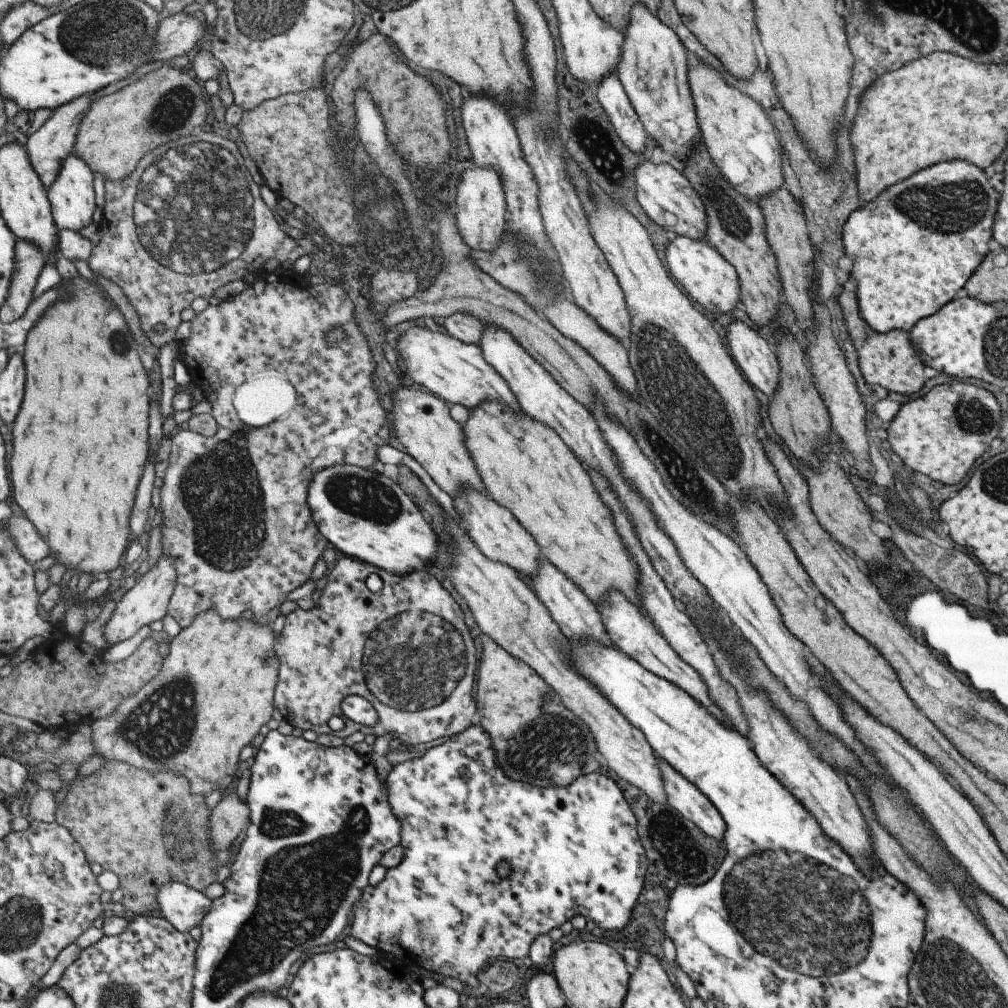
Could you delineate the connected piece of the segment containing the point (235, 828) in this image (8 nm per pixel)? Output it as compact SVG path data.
M233 789L216 804L209 818L212 842L217 850L227 850L251 824L248 800L241 800Z

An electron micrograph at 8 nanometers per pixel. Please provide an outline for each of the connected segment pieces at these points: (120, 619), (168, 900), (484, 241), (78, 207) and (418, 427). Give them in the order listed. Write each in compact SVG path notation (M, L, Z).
M162 555L148 573L136 581L135 586L118 601L110 621L105 626L105 630L102 630L105 640L114 645L117 642L129 640L143 626L147 626L155 620L163 621L169 615L169 605L177 586L177 579L178 568L174 558L169 555Z
M167 883L160 888L158 896L160 916L169 919L177 930L193 930L200 927L213 908L214 900L203 891L183 883Z
M491 167L467 169L459 175L454 220L461 240L471 251L493 251L502 238L505 221L504 194L500 178Z
M75 150L65 159L57 180L48 188L48 195L59 230L78 231L94 222L97 196L95 196L95 174L93 172L92 166L75 153Z
M406 383L398 386L393 398L393 430L407 454L416 460L433 482L450 497L458 494L458 487L465 484L486 494L476 466L465 446L462 426L451 419L449 405L439 397L412 389Z

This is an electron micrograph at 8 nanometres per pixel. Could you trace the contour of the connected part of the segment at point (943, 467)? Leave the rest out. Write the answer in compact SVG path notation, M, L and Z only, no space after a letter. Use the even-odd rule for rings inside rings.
M951 382L934 386L921 398L904 402L897 414L879 434L884 446L902 460L905 469L921 472L931 480L959 484L971 464L985 452L989 442L997 437L1001 423L1001 408L990 392L969 382Z

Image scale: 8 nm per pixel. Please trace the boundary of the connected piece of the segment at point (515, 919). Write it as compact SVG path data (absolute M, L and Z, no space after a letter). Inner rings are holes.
M472 724L459 734L449 737L440 746L426 750L420 758L392 766L391 771L383 779L389 806L400 824L400 845L404 848L404 855L397 866L387 869L379 884L367 885L358 902L352 906L353 918L349 934L367 946L376 951L391 952L396 957L409 958L433 974L457 978L464 985L468 985L468 988L479 989L480 973L488 965L497 960L511 962L525 958L528 956L530 944L538 934L545 934L551 928L561 926L577 914L587 920L593 920L596 926L605 930L619 930L630 921L633 907L643 886L647 857L639 842L635 815L612 779L595 772L581 774L568 785L556 787L540 787L523 781L514 781L499 768L490 736L479 724ZM461 770L466 770L469 774L466 782L461 778ZM501 860L508 862L511 867L510 875L506 879L500 879L495 872L495 865Z

